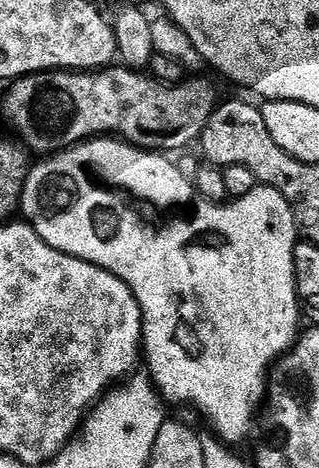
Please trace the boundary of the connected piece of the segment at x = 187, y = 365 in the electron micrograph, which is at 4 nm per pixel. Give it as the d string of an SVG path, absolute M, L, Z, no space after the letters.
M91 137L84 143L77 143L74 147L68 147L64 151L60 151L51 154L43 163L35 162L31 166L27 176L26 184L22 190L22 201L20 204L20 211L23 215L25 222L29 223L30 226L36 229L36 233L40 233L40 237L44 237L44 241L48 245L52 245L52 249L57 251L63 251L68 253L72 257L77 259L83 259L89 263L96 264L97 267L102 267L105 271L110 271L116 277L120 277L120 281L124 281L132 289L132 293L136 297L136 301L140 305L142 310L142 327L144 334L144 359L150 362L150 372L148 372L149 378L152 380L159 396L167 404L170 403L191 403L208 422L211 423L213 430L216 432L219 439L227 445L235 445L234 443L242 443L250 435L250 430L254 427L254 414L258 411L258 406L262 403L262 398L267 398L268 387L266 391L266 374L270 371L270 366L274 362L277 364L279 360L283 358L298 343L300 339L300 330L298 331L298 311L300 315L300 298L298 293L298 274L296 273L296 265L294 261L294 251L298 248L300 242L300 232L298 230L298 222L294 219L294 211L290 207L290 202L286 200L281 193L274 187L263 187L261 185L254 187L252 193L247 195L239 195L237 197L231 198L229 201L223 201L221 203L214 203L211 199L201 198L198 194L197 187L194 186L193 182L186 176L181 166L176 162L173 163L173 158L167 157L165 154L159 153L154 149L143 149L135 144L127 143L124 139L119 139L117 137Z

